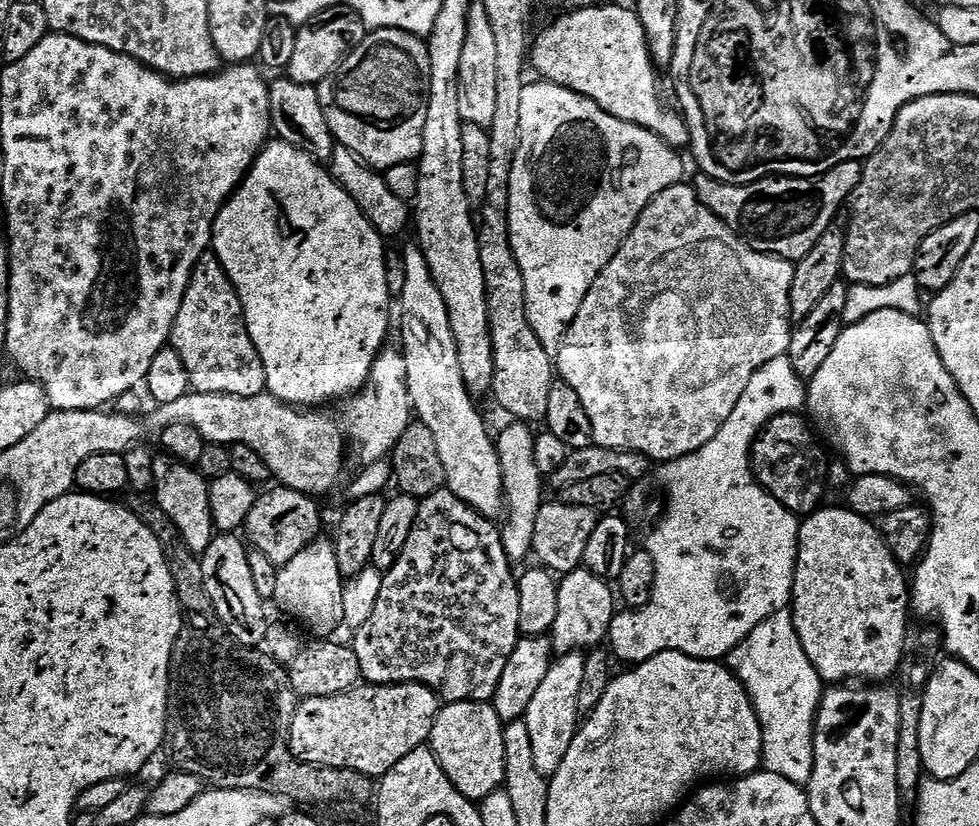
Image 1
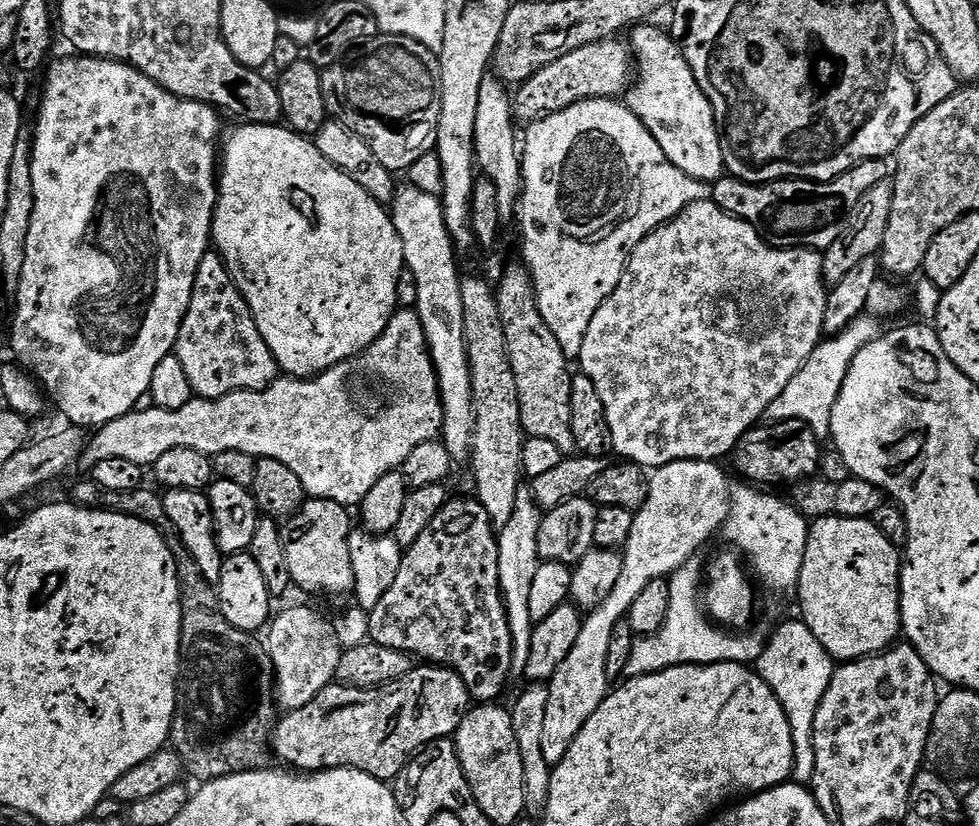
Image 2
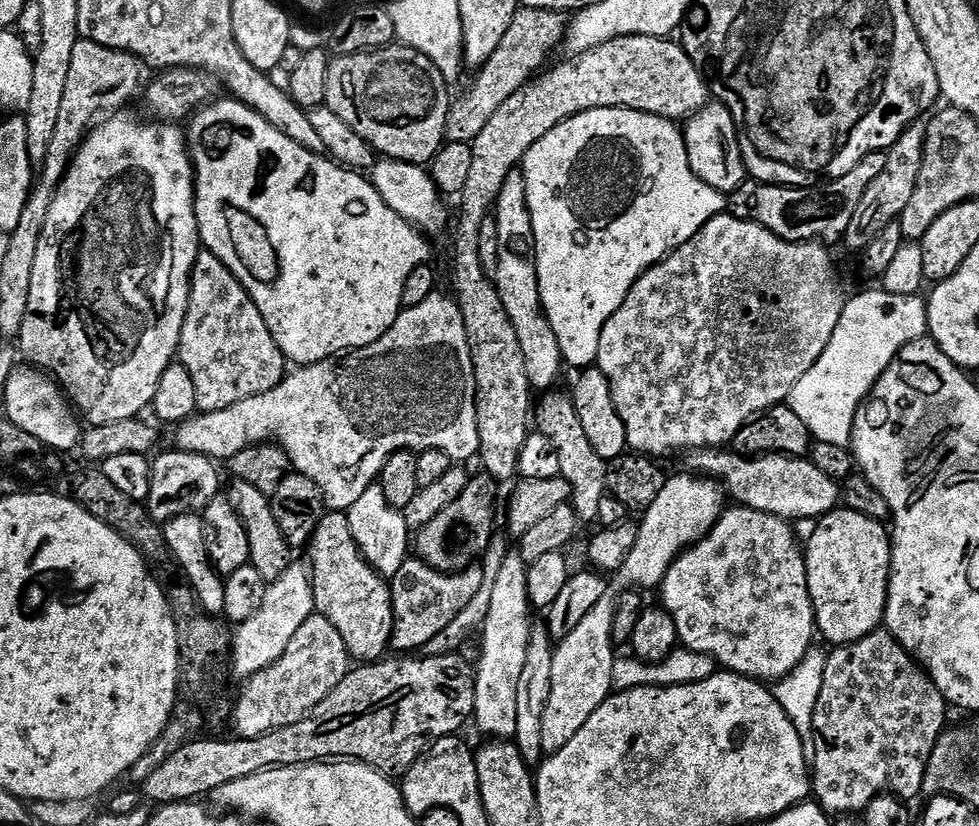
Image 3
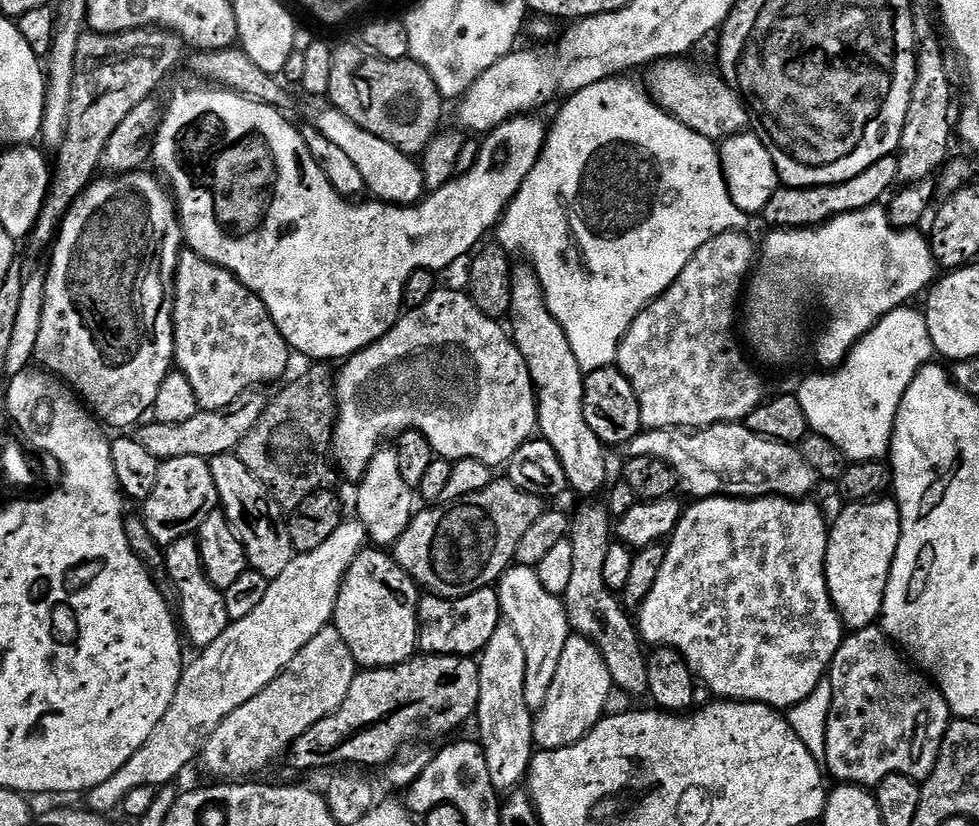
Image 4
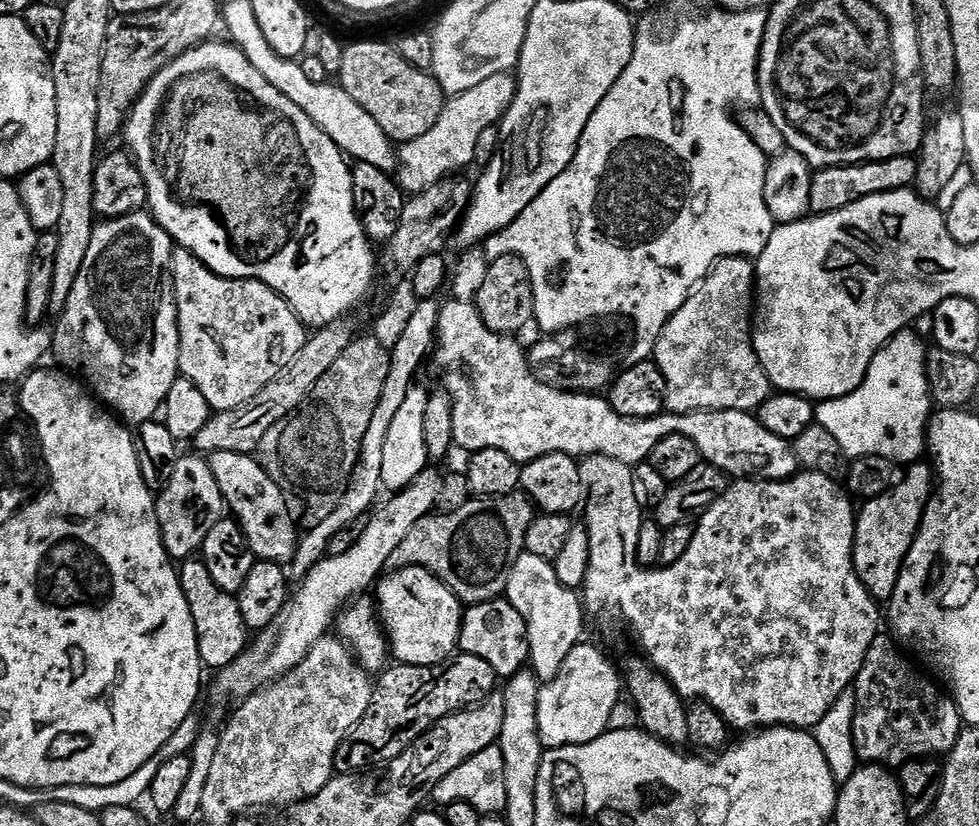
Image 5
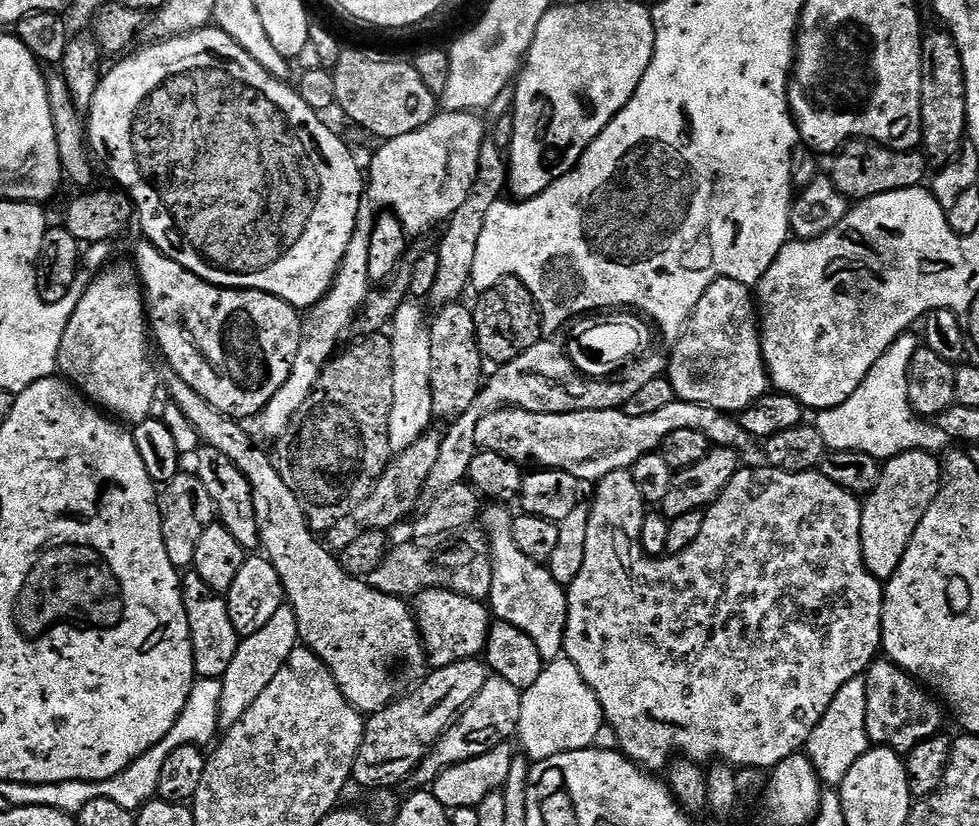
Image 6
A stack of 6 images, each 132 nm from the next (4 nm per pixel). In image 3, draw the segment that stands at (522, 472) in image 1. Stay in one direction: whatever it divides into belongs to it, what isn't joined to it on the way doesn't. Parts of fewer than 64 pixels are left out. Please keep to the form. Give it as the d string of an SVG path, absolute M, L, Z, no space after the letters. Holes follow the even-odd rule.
M509 554L491 595L490 612L479 633L480 661L474 664L476 706L474 721L488 738L515 737L518 726L518 678L526 666L526 654L534 621L528 617L528 565L519 554Z

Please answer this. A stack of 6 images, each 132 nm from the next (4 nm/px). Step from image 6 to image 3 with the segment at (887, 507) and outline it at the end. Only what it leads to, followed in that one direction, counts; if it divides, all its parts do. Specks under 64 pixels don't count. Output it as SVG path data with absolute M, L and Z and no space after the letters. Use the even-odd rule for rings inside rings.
M843 506L837 507L836 511L828 512L825 516L821 516L815 521L812 537L809 538L808 544L804 548L804 561L806 562L806 574L808 575L808 589L810 590L810 598L812 605L816 611L816 627L821 637L825 636L829 640L829 645L839 646L842 644L853 644L862 638L866 638L869 634L877 631L884 623L884 611L886 610L886 602L888 601L888 576L892 573L892 541L890 532L881 521L874 518L866 518L866 514L858 514L854 510Z

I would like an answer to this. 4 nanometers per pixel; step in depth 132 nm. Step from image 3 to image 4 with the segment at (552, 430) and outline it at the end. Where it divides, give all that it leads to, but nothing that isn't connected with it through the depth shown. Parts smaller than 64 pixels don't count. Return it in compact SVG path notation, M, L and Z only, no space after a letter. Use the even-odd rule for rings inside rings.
M584 506L570 522L568 539L573 551L573 571L563 594L569 629L584 636L603 654L613 685L639 698L648 694L647 655L639 631L617 593L605 582L603 570L612 543L612 517L603 506Z

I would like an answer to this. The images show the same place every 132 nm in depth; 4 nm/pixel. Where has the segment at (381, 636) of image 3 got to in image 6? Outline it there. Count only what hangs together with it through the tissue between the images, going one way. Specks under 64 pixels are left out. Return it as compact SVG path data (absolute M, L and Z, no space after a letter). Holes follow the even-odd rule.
M439 586L431 587L425 587L414 600L416 624L431 667L445 668L459 660L477 659L488 645L489 609L481 601L468 596L459 596L457 592Z

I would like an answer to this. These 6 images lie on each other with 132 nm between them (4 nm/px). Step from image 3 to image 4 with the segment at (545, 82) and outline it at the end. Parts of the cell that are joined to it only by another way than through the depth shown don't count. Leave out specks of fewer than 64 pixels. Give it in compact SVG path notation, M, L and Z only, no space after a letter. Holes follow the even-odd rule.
M682 58L659 59L650 69L648 85L653 100L690 130L713 142L722 142L745 131L751 113L737 89L714 74L704 74Z

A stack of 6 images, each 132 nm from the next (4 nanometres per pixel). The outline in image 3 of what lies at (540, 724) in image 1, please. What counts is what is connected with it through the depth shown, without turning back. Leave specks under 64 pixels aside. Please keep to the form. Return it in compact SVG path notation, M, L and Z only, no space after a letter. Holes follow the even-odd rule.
M689 472L683 475L669 475L662 490L658 490L658 498L654 498L654 502L650 502L650 506L639 517L634 550L630 550L626 562L611 581L613 593L644 588L659 589L680 553L703 540L726 510L726 496L717 481L696 477ZM611 595L602 597L569 636L555 645L552 654L554 666L550 698L546 702L546 714L542 714L542 746L545 753L551 754L562 750L562 746L566 746L566 742L570 742L570 738L574 738L574 734L578 734L578 730L586 726L590 714L594 714L594 710L598 710L598 706L602 706L602 702L607 700L613 691L612 671L614 662L618 659L617 653L612 653L614 648L612 623L615 621L616 603L617 601Z

